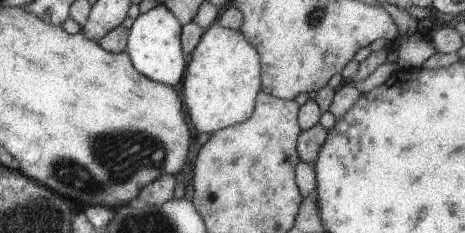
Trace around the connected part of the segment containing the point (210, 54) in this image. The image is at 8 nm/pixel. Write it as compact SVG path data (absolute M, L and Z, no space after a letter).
M213 22L190 55L183 84L185 104L198 133L213 135L223 128L248 120L256 109L256 99L263 87L260 54L240 30L224 28Z

